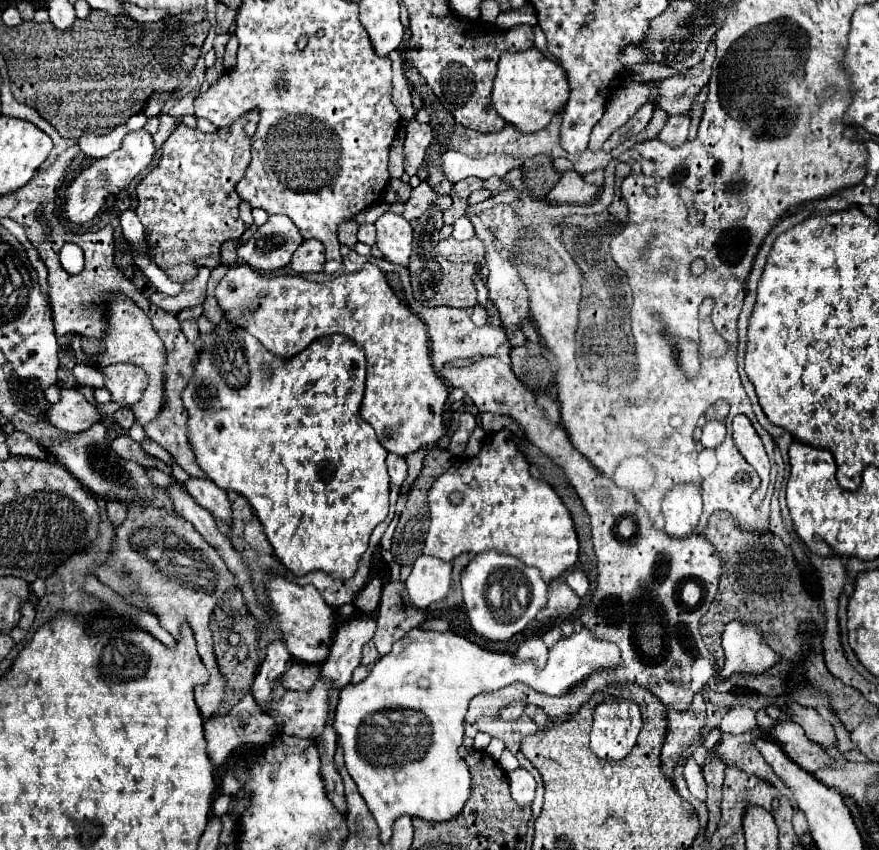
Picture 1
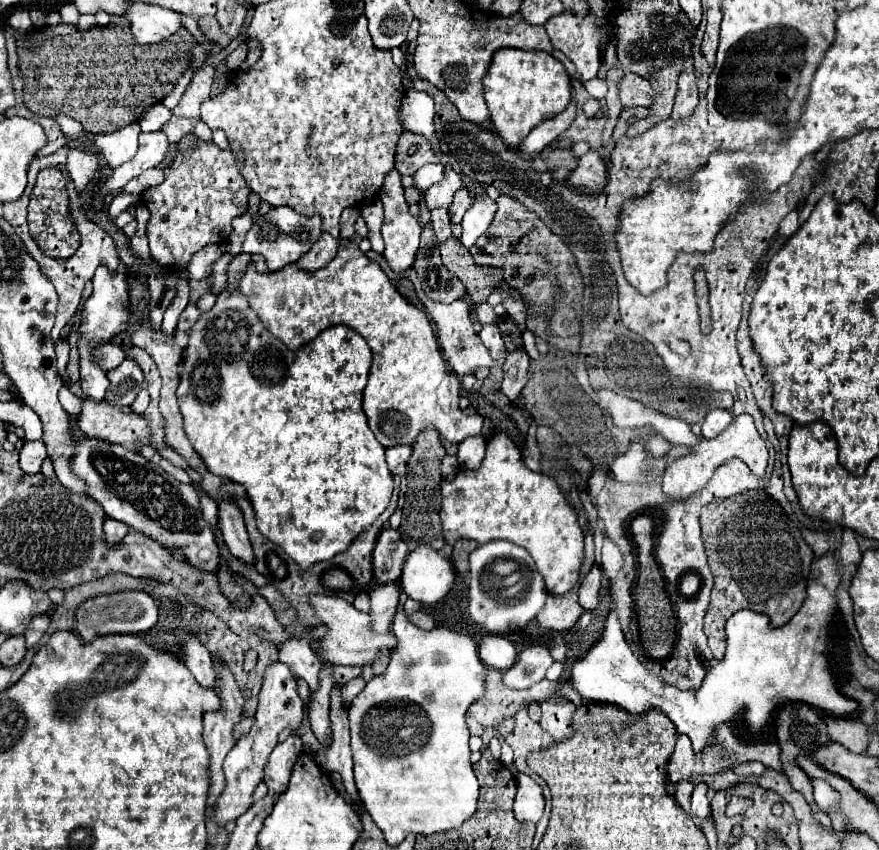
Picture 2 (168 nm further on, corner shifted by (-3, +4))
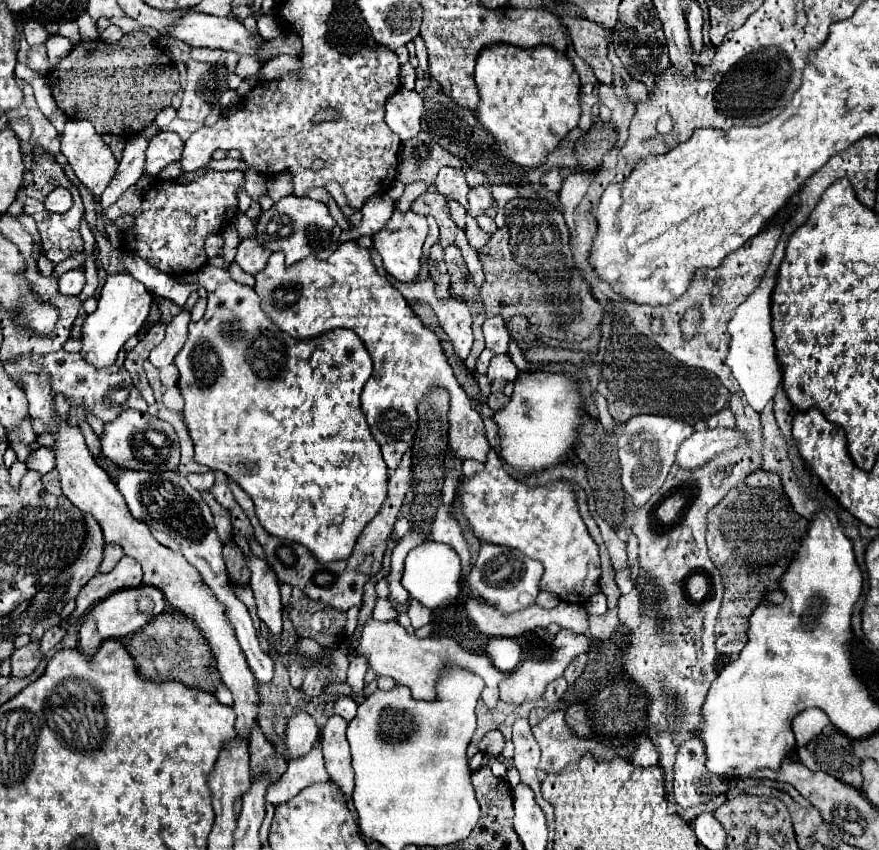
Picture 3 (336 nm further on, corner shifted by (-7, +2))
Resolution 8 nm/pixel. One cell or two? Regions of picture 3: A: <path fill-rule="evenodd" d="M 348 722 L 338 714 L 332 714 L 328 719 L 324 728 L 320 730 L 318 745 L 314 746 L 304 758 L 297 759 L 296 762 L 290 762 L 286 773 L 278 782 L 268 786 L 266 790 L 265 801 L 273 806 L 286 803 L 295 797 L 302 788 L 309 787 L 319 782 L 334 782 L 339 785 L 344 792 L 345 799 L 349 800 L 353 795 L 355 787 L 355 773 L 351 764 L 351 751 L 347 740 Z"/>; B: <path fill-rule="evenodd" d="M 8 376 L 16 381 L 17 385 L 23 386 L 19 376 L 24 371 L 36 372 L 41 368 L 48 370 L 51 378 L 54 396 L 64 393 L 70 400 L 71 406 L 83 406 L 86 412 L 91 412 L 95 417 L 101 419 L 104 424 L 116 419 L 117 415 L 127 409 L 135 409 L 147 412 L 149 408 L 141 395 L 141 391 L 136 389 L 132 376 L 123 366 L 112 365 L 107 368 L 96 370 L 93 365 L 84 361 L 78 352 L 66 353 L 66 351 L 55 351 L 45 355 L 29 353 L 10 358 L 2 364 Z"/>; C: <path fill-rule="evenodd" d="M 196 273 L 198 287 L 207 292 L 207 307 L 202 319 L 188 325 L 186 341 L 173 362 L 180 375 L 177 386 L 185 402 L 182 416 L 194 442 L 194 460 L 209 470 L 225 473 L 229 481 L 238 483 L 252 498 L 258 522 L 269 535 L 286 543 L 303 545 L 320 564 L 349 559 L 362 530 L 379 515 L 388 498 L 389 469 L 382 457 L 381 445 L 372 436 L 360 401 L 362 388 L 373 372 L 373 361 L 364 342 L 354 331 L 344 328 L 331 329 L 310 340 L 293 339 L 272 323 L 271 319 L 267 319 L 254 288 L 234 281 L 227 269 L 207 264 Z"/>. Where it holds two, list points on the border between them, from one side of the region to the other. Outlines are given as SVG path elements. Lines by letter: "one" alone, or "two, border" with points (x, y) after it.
A: two, border (318, 745), (322, 752), (324, 766), (330, 780)
B: one
C: one

